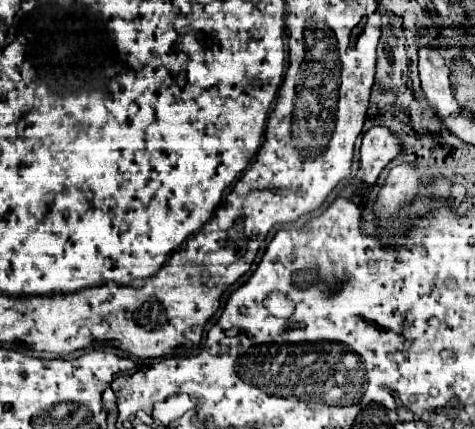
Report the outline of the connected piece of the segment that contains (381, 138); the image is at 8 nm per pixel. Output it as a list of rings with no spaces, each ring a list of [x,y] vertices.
[[[373,125],[363,135],[360,147],[360,169],[353,178],[351,185],[357,185],[363,178],[365,185],[375,185],[383,167],[401,155],[403,143],[395,137],[389,127]]]

